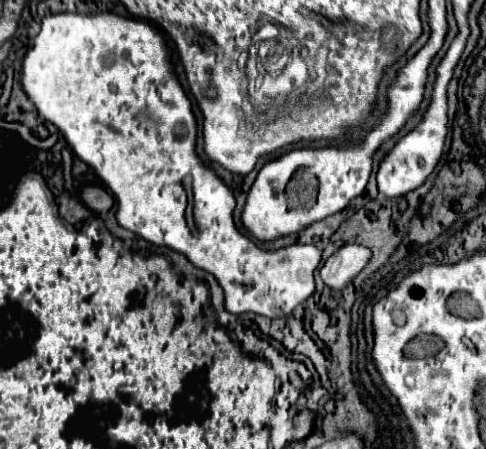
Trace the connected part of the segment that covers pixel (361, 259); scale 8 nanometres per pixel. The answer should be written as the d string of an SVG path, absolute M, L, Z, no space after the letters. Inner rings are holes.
M347 244L339 248L331 258L327 258L319 274L329 288L341 290L365 268L369 258L371 258L371 252L367 252L367 248L359 244Z

